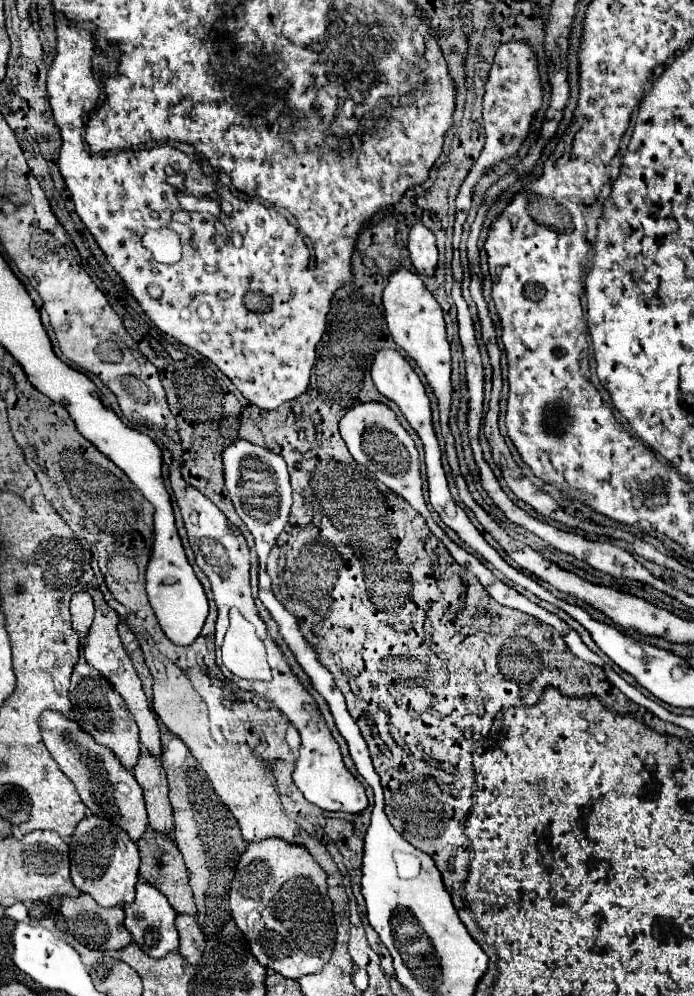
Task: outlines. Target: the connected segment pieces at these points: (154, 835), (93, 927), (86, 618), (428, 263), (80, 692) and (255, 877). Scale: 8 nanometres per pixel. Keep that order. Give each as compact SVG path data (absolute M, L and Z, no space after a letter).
M148 828L142 836L142 840L138 840L138 850L140 850L140 858L142 858L140 876L148 884L158 888L168 898L168 902L172 904L172 908L178 914L194 916L196 914L196 904L194 904L194 896L192 896L190 884L188 884L188 872L186 872L184 860L180 856L174 840L168 834L160 834L160 832L154 832L152 828Z
M80 894L78 898L62 898L60 912L66 918L68 932L80 944L84 944L92 950L120 950L132 942L130 932L126 932L126 928L124 928L124 910L118 906L102 908L94 902L94 898L90 894Z
M86 592L74 594L70 600L70 612L72 612L72 628L78 632L80 638L84 638L90 630L92 618L94 618L92 596Z
M416 222L410 228L408 252L418 274L426 274L426 276L434 274L434 268L438 262L436 240L434 240L434 234L422 222Z
M80 660L72 672L68 698L72 702L70 718L74 722L78 722L78 726L86 734L90 734L98 744L112 750L124 768L132 770L140 758L140 738L138 738L138 726L134 722L134 716L130 714L128 706L124 704L120 694L102 678L102 674L96 668L92 668L84 660Z
M274 838L248 844L230 884L230 908L236 926L244 932L252 954L264 968L298 980L300 976L318 972L330 960L336 942L336 926L332 918L332 902L326 894L326 874L304 848Z

